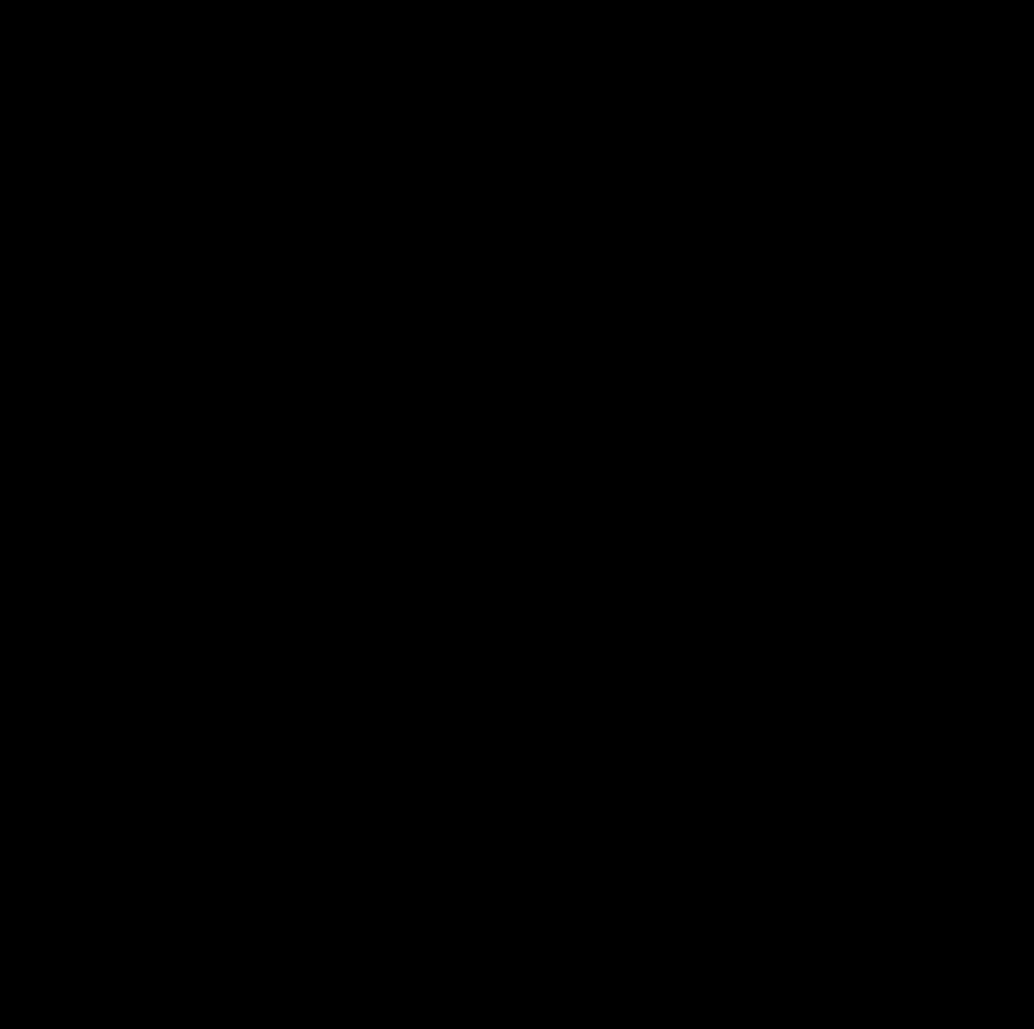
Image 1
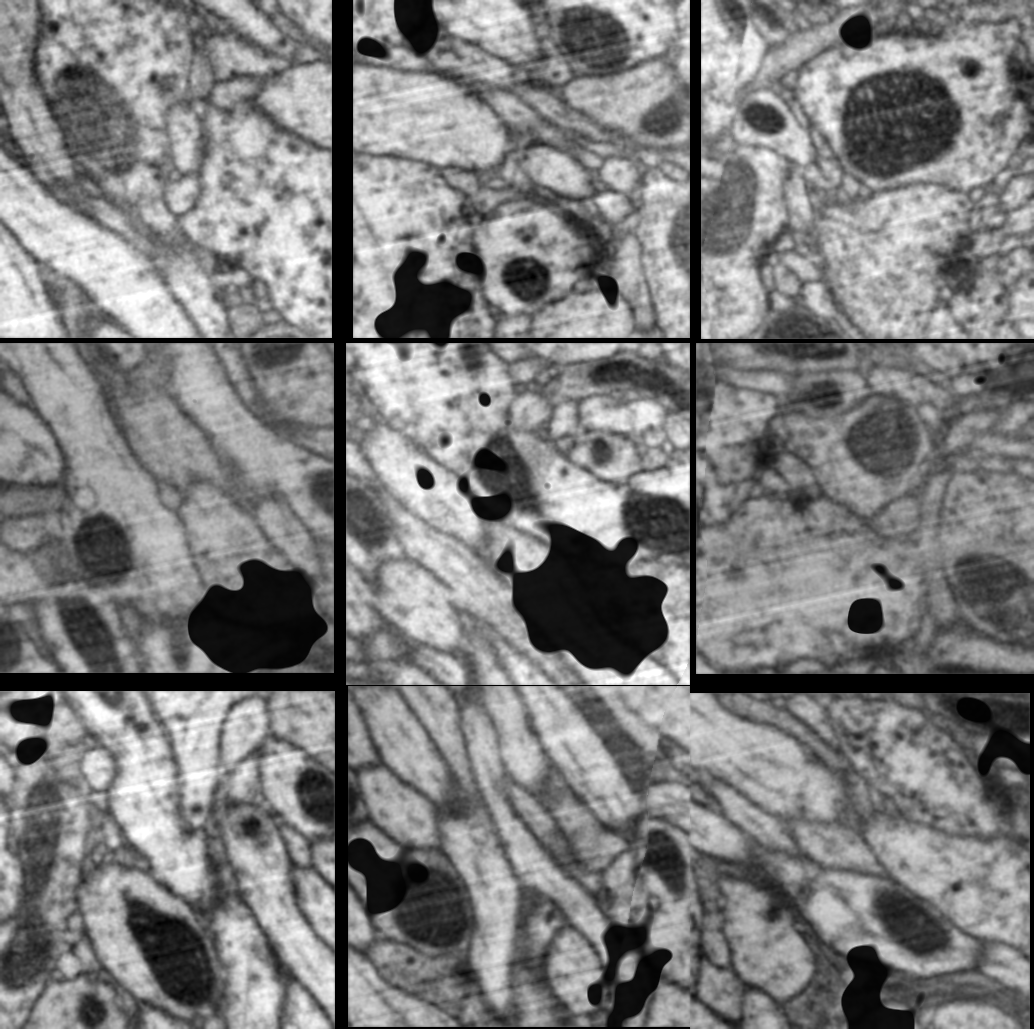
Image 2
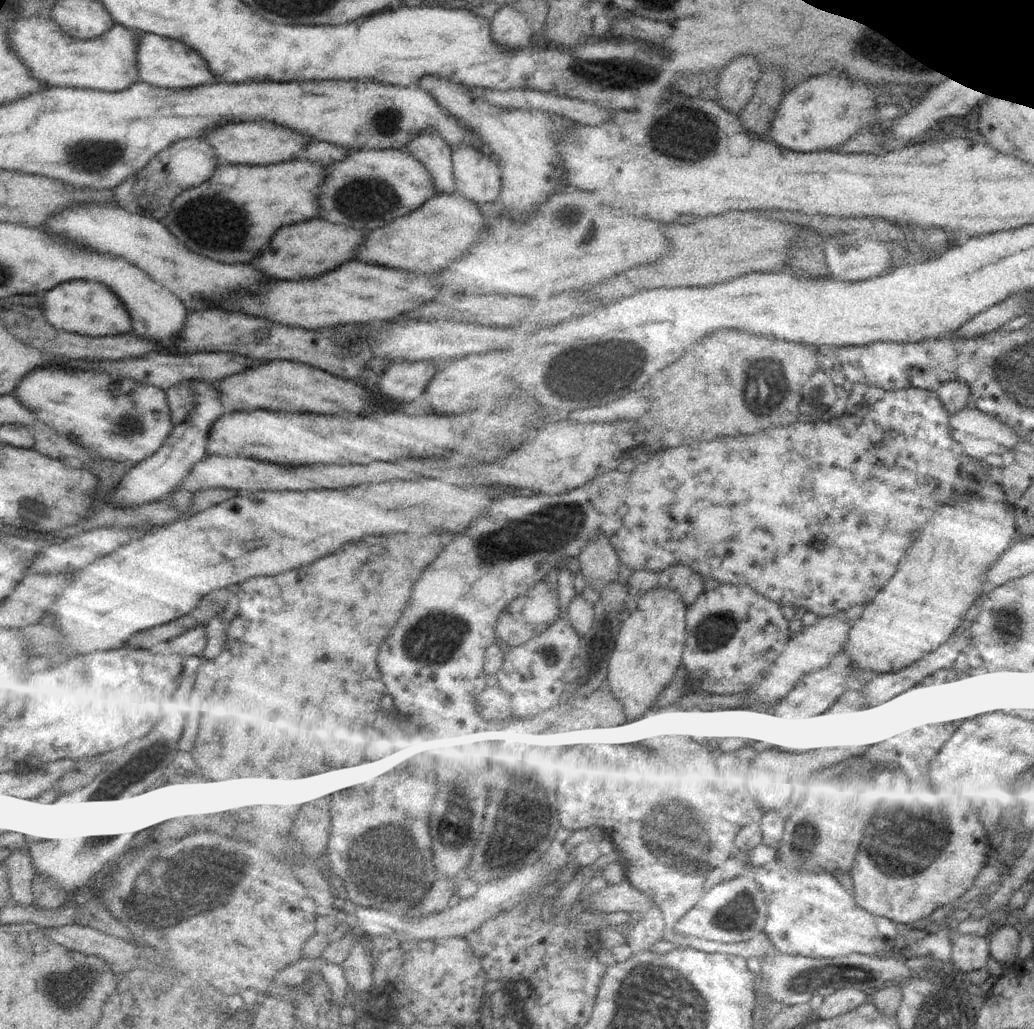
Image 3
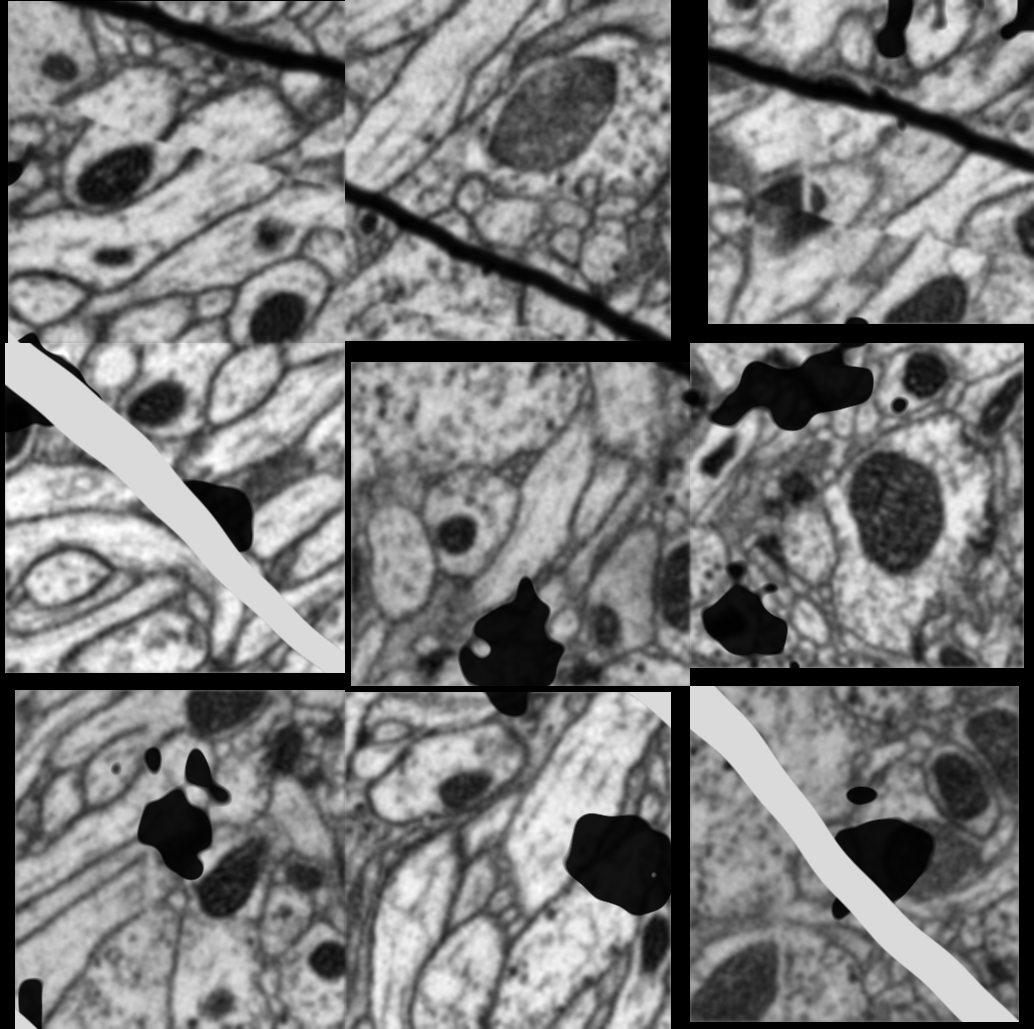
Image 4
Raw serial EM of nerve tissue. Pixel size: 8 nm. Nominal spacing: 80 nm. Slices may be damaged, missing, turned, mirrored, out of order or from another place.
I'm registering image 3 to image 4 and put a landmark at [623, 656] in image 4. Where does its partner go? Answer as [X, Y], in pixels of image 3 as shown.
[806, 854]

